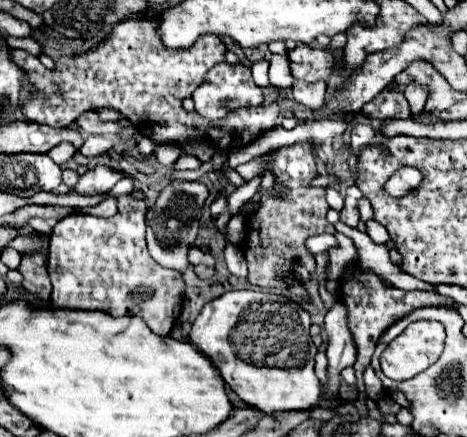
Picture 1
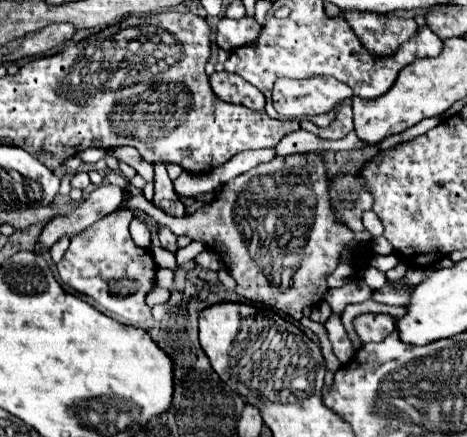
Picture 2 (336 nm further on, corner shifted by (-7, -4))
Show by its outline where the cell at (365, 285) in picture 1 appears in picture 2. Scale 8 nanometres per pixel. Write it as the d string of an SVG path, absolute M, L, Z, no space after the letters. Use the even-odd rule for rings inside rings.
M362 314L354 320L354 328L362 344L382 342L394 330L394 318L388 314Z

